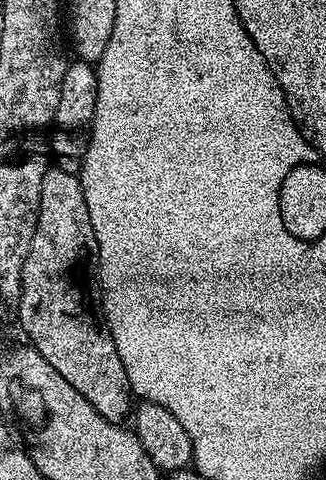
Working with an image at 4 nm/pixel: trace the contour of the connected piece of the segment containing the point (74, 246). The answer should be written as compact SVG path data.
M57 167L47 168L44 179L40 183L40 207L38 208L38 222L36 231L32 235L32 243L28 255L22 264L20 274L20 290L22 298L18 301L18 321L26 332L29 344L104 419L115 423L122 423L131 416L132 401L130 405L130 380L124 371L124 363L120 363L120 355L116 351L116 343L112 339L110 329L106 326L106 318L100 300L100 274L98 271L98 244L96 235L92 231L92 223L88 215L88 207L84 199L84 191L78 173L69 173Z

